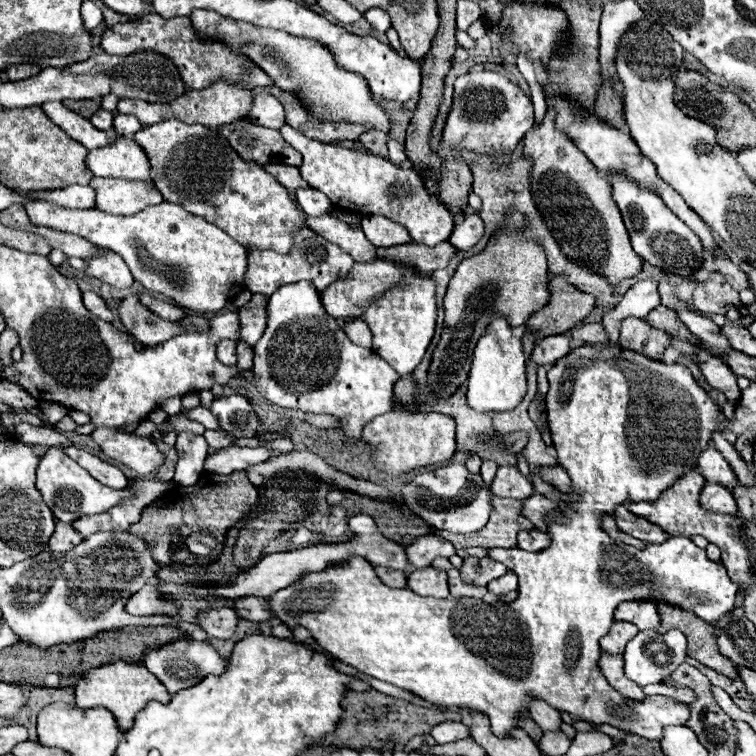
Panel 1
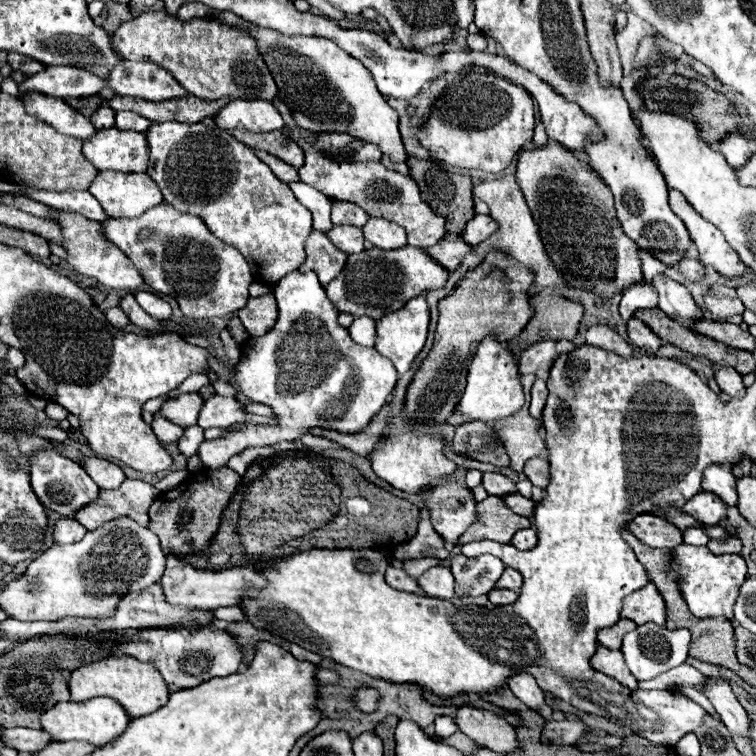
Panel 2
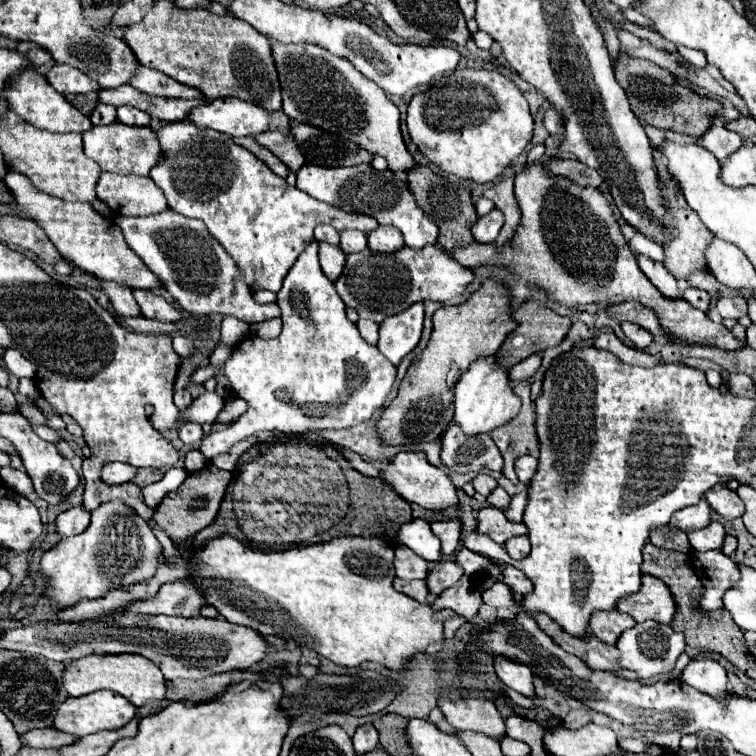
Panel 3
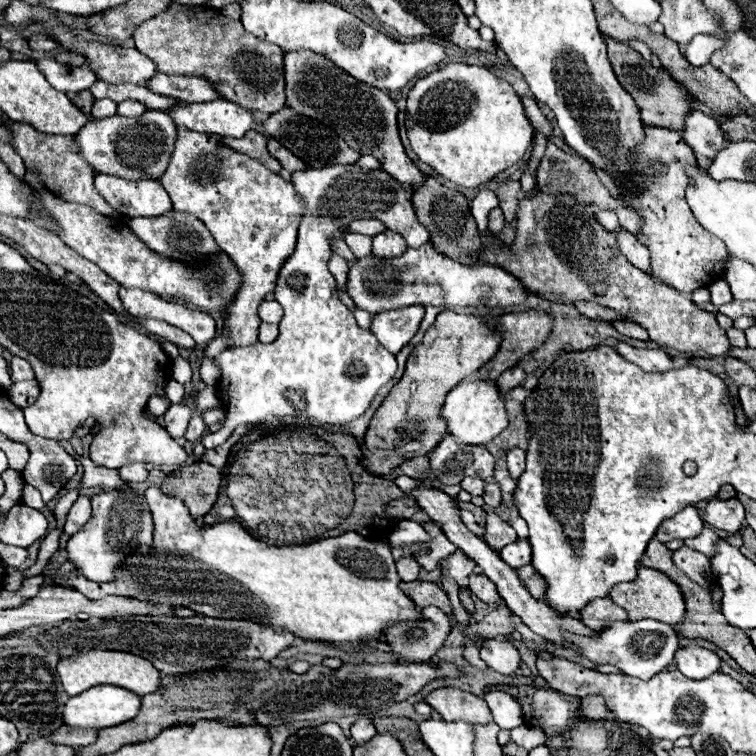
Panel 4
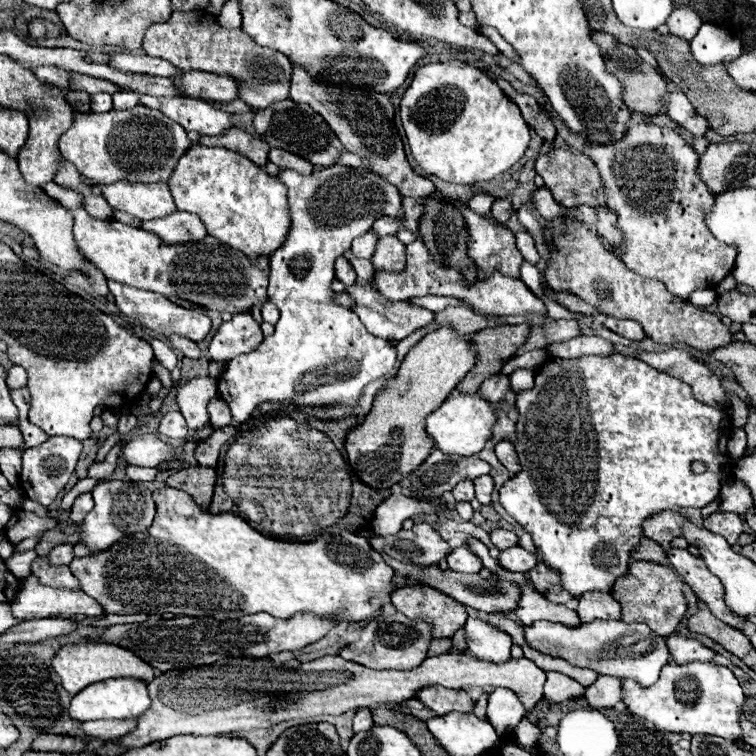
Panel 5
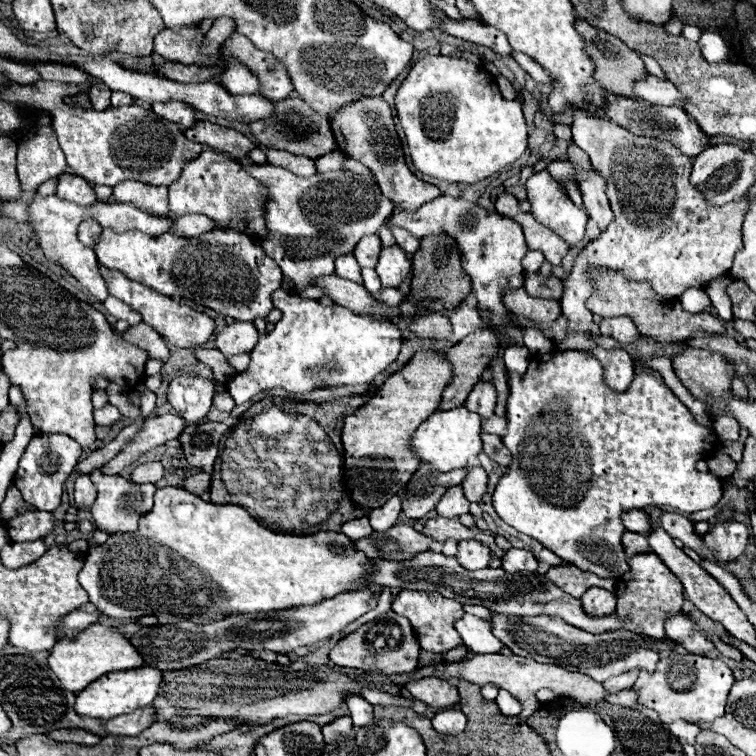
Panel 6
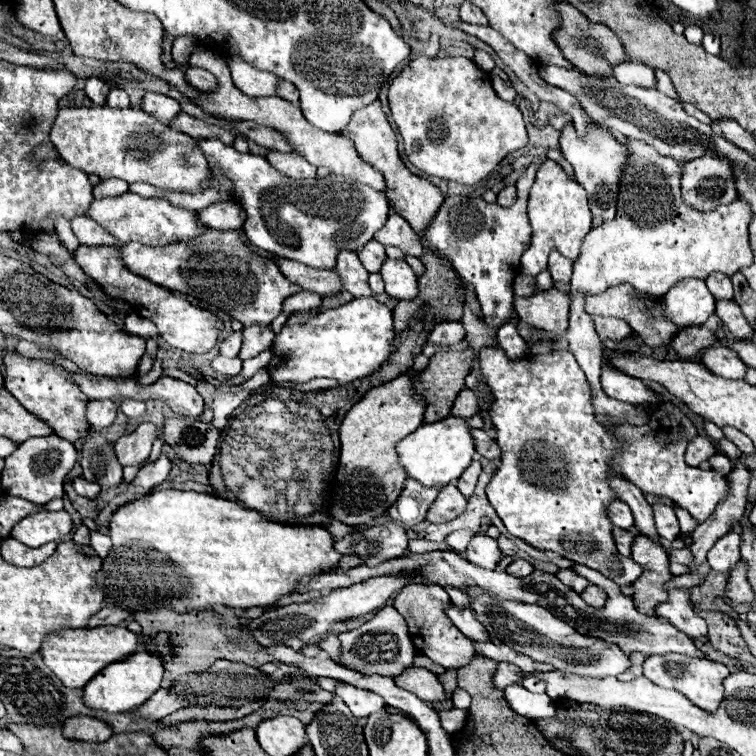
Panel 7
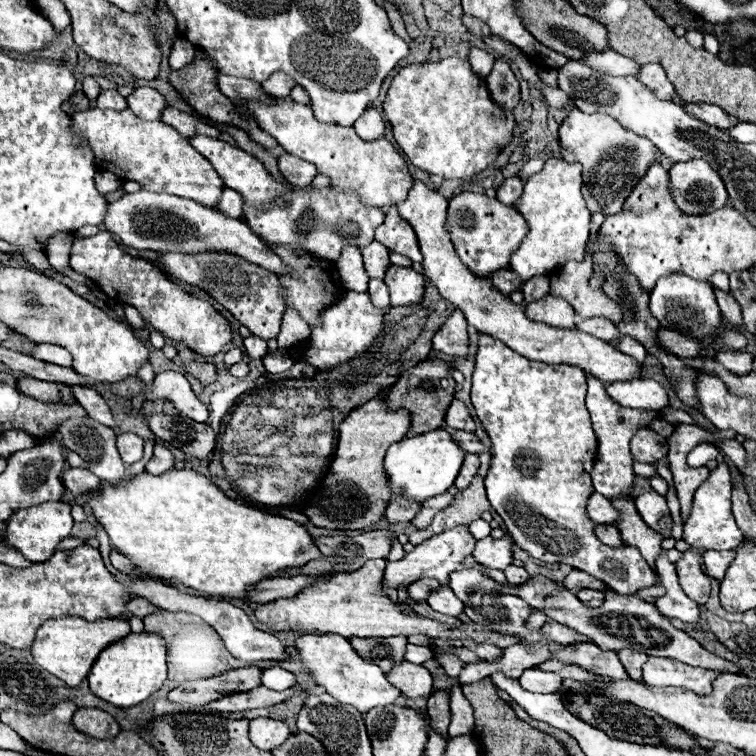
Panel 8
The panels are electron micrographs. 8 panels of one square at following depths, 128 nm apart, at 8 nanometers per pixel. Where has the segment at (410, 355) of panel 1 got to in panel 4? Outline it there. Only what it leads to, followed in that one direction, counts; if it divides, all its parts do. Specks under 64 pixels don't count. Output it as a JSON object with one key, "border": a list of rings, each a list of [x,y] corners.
{"border":[[[416,306],[416,308],[402,308],[396,312],[380,312],[380,316],[372,316],[372,334],[378,338],[378,342],[392,354],[398,354],[404,344],[408,344],[414,334],[418,332],[418,326],[424,318],[424,306]]]}

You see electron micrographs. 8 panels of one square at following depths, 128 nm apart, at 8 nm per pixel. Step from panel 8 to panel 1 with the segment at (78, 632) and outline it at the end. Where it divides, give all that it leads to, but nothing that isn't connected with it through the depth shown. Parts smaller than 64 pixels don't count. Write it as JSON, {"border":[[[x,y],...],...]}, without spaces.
{"border":[[[120,660],[120,662],[108,664],[104,668],[94,668],[92,672],[84,674],[84,678],[80,678],[76,684],[76,706],[80,706],[80,708],[102,706],[102,708],[110,710],[122,732],[126,732],[132,726],[134,716],[142,708],[146,708],[146,704],[152,700],[168,704],[170,694],[166,692],[164,684],[160,684],[160,680],[156,676],[152,676],[142,664],[124,664]]]}

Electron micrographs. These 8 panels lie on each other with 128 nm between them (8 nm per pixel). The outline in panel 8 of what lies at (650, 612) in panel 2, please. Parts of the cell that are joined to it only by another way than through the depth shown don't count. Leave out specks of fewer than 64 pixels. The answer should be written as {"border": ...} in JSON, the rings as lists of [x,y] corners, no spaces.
{"border":[[[612,500],[616,504],[616,508],[620,508],[620,524],[618,530],[622,534],[622,540],[630,546],[634,546],[636,550],[640,550],[640,554],[644,556],[644,560],[654,566],[654,560],[662,554],[662,536],[656,534],[650,526],[644,524],[644,520],[638,516],[636,506],[632,500]]]}

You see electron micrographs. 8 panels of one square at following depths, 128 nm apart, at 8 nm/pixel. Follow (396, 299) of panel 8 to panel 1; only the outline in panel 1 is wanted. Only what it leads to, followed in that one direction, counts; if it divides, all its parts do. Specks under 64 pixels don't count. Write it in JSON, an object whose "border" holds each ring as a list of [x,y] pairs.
{"border":[[[368,216],[362,218],[360,222],[366,238],[376,246],[376,248],[390,248],[390,246],[400,246],[408,244],[412,238],[408,230],[384,216]]]}

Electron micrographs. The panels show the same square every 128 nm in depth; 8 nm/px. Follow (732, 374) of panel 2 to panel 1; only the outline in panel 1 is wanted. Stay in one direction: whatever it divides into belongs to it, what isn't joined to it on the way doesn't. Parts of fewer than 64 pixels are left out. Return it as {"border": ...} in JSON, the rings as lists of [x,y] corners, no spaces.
{"border":[[[708,358],[706,362],[698,364],[702,376],[706,378],[706,382],[714,388],[726,394],[728,400],[738,400],[740,398],[740,390],[736,384],[736,376],[734,372],[720,360],[720,358]]]}

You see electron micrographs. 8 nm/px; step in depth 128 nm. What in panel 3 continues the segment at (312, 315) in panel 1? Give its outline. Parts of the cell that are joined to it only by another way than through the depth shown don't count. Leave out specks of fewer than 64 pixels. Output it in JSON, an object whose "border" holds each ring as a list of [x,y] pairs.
{"border":[[[316,240],[286,274],[276,304],[282,310],[282,334],[272,340],[248,336],[222,366],[234,396],[248,402],[248,412],[200,442],[206,460],[226,454],[236,442],[258,432],[306,434],[310,430],[352,428],[384,406],[392,390],[396,366],[376,346],[366,344],[356,324],[346,318],[344,302],[318,264]]]}

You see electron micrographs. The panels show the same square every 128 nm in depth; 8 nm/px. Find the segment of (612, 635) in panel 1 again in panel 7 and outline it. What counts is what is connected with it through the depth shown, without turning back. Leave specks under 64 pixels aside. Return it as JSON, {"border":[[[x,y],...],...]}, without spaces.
{"border":[[[588,586],[582,594],[582,600],[588,604],[588,606],[592,606],[592,608],[604,608],[604,604],[606,604],[606,600],[608,600],[608,596],[606,596],[606,592],[602,590],[602,588],[598,588],[598,586]]]}

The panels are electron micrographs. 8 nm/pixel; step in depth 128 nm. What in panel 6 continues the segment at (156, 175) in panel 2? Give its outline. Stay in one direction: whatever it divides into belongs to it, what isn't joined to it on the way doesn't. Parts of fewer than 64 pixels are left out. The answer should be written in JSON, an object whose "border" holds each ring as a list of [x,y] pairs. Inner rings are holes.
{"border":[[[204,150],[198,158],[190,160],[184,166],[180,178],[170,184],[168,198],[174,216],[184,216],[190,212],[206,214],[208,218],[214,220],[218,230],[236,230],[252,240],[268,238],[268,228],[264,218],[268,188],[260,184],[256,178],[252,178],[246,172],[244,164],[240,164],[238,160],[230,158],[224,152]],[[440,196],[424,206],[420,206],[414,212],[400,210],[398,214],[392,214],[386,224],[392,224],[396,228],[408,230],[416,238],[430,236],[430,234],[440,234],[446,232],[456,242],[460,244],[462,250],[462,268],[468,272],[472,278],[472,290],[478,298],[478,304],[492,314],[490,326],[502,326],[502,324],[512,324],[508,322],[508,310],[504,308],[500,296],[502,290],[512,290],[520,288],[524,284],[524,268],[522,268],[522,258],[528,252],[522,228],[518,222],[512,218],[500,216],[498,212],[490,212],[488,208],[478,206],[476,202],[468,202],[464,198],[450,198],[450,196]],[[236,320],[234,324],[228,324],[216,336],[216,348],[224,356],[246,354],[246,352],[252,352],[252,348],[258,344],[258,338],[260,338],[260,334],[252,322]]]}

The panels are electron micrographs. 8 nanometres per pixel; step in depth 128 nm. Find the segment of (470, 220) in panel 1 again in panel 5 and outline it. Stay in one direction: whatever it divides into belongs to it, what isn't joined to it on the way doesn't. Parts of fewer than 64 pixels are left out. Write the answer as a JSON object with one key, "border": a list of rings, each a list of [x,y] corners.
{"border":[[[498,198],[496,202],[494,202],[494,206],[492,206],[492,218],[496,220],[496,222],[500,222],[500,224],[506,224],[508,222],[508,218],[512,216],[512,204],[506,200],[506,198]]]}

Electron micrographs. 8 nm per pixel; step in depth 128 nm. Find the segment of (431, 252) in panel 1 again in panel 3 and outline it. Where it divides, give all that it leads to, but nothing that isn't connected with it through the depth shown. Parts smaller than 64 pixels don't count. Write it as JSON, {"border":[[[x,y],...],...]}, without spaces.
{"border":[[[542,160],[522,168],[516,174],[514,194],[522,210],[522,226],[514,236],[514,244],[508,244],[508,248],[496,252],[490,244],[472,242],[468,246],[454,248],[448,256],[466,268],[476,264],[502,264],[514,270],[522,282],[532,282],[546,288],[550,298],[564,306],[592,302],[640,302],[654,308],[662,328],[676,336],[676,340],[668,340],[670,344],[700,344],[716,346],[720,350],[740,350],[746,346],[726,326],[712,322],[684,298],[668,300],[656,292],[652,282],[640,272],[636,256],[632,254],[620,232],[620,224],[614,218],[612,204],[598,188],[580,186],[564,176],[552,176]]]}

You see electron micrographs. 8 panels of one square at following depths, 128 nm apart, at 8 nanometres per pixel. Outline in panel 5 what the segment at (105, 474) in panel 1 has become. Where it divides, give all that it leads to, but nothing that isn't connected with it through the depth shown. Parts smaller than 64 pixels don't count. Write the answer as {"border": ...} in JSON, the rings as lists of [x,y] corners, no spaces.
{"border":[[[128,466],[126,468],[126,476],[134,482],[150,482],[154,480],[158,474],[156,468],[144,468],[144,466]]]}

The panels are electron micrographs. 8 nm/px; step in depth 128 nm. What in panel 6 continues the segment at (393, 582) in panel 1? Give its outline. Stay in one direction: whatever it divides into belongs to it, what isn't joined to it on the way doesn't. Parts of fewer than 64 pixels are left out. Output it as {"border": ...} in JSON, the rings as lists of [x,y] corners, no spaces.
{"border":[[[402,590],[394,602],[392,602],[392,610],[400,616],[406,616],[410,620],[410,624],[414,626],[416,634],[418,634],[418,640],[420,640],[420,646],[422,650],[428,650],[428,652],[448,652],[450,648],[456,648],[462,644],[460,640],[460,634],[456,632],[454,628],[454,622],[464,616],[464,610],[462,610],[462,604],[456,604],[444,596],[440,596],[438,592],[420,592],[420,590]]]}

